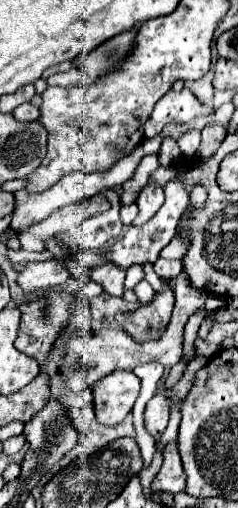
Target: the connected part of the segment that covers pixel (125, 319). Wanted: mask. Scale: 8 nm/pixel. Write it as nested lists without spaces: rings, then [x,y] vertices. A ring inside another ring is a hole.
[[[163,279],[163,291],[155,293],[151,303],[145,303],[139,309],[129,313],[119,313],[115,315],[115,321],[135,341],[139,343],[155,341],[155,339],[161,339],[161,333],[165,333],[171,321],[173,303],[175,303],[173,285],[169,279]]]

